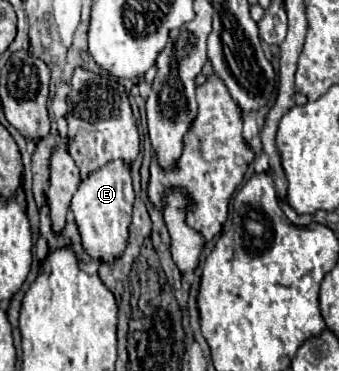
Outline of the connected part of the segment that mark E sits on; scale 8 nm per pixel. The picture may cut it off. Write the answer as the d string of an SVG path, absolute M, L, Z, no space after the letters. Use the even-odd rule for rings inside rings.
M111 162L101 170L93 172L87 180L79 184L73 196L71 210L75 214L75 224L79 228L81 244L85 252L99 262L115 264L129 244L129 224L133 208L133 186L129 168L123 162Z

